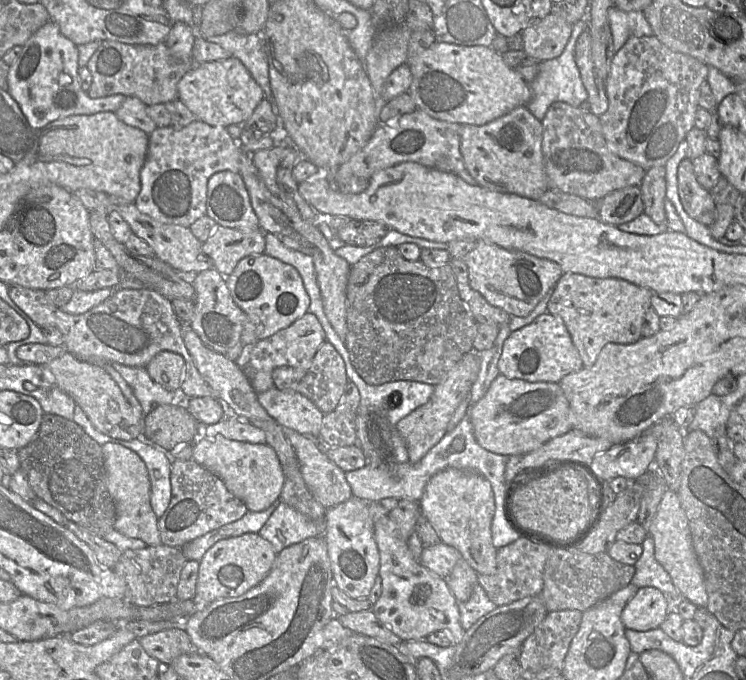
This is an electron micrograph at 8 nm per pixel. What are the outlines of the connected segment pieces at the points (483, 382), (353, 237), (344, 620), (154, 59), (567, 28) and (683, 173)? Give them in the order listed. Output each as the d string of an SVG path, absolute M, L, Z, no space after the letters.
M507 324L500 326L499 333L492 348L478 353L480 358L480 370L469 393L471 406L484 397L491 383L500 374L498 361L502 353L503 344L511 333L512 331Z
M350 220L336 232L336 236L351 246L369 247L378 243L389 227L381 222L369 220Z
M371 610L348 612L338 616L339 622L353 633L373 637L381 642L398 647L402 640L386 627Z
M105 40L87 63L93 78L87 92L91 98L123 94L139 98L147 106L164 104L179 98L178 82L195 64L194 60L174 59L165 41L152 45Z
M552 13L528 26L521 33L527 57L547 61L560 56L571 36L572 26L562 16Z
M683 159L677 169L677 188L687 214L697 222L710 227L715 220L715 202L710 191L702 187L694 172L692 160Z

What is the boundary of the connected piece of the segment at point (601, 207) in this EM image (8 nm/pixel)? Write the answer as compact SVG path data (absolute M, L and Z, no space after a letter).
M629 186L615 190L607 194L600 201L590 201L597 204L598 219L609 225L618 226L634 220L640 214L644 213L644 204L639 186Z

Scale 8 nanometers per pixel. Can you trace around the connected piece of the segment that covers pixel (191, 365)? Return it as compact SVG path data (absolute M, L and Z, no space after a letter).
M9 286L9 296L39 327L53 326L60 330L64 338L66 351L78 359L98 366L108 362L116 362L130 367L146 367L150 360L159 352L169 351L181 355L185 361L184 377L176 403L194 397L217 398L217 393L204 381L198 372L193 358L182 338L182 322L177 318L171 300L151 289L118 289L105 301L80 315L63 312L46 296L46 291L35 290L22 286Z

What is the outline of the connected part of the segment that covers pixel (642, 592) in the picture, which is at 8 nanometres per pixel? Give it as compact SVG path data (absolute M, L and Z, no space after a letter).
M639 588L624 607L621 620L627 629L646 632L660 628L668 613L670 601L657 588Z

